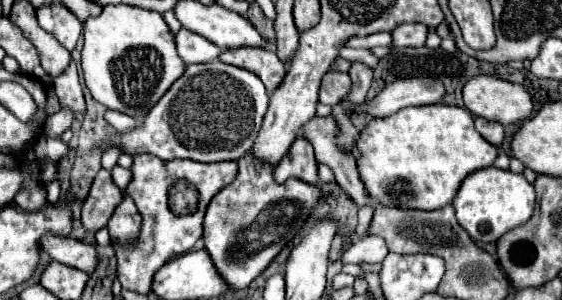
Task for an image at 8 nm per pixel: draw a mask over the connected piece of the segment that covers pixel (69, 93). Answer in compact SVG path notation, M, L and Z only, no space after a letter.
M75 61L69 65L65 73L55 77L53 85L55 85L55 93L57 93L61 107L71 109L73 113L85 113L85 99L83 99L79 77L77 77Z

